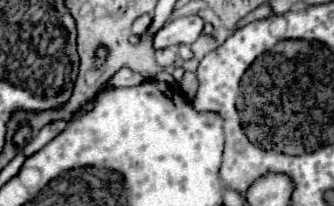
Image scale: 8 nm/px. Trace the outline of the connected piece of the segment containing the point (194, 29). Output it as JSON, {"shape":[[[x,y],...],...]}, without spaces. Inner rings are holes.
{"shape":[[[199,16],[177,18],[177,20],[165,24],[153,36],[153,48],[161,50],[161,48],[177,46],[177,44],[193,44],[201,32],[203,32],[203,20]]]}

